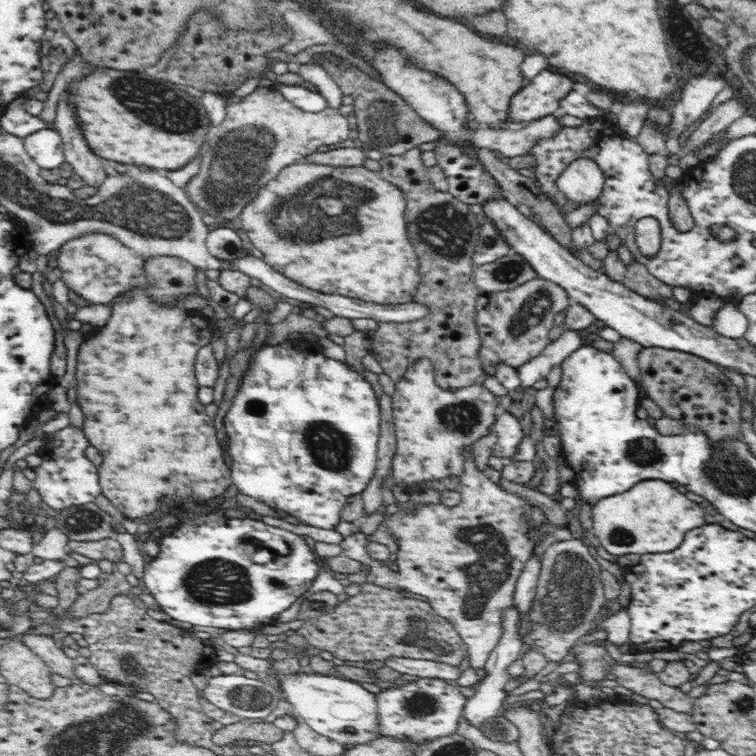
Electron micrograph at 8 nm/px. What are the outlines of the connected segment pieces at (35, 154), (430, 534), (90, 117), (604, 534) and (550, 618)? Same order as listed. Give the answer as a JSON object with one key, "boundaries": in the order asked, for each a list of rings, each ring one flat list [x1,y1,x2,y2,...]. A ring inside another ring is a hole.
{"boundaries":[[[44,128,23,138,28,155,40,168,58,168,64,161,64,143,58,131]],[[472,446,464,447,466,458,461,474,461,483,458,491,461,502,456,506,448,507,444,503,430,503,418,505,413,511,406,513,399,509,392,509,391,514,384,517,385,525,397,542,398,554,396,564,398,571,392,572,376,562,380,572,384,574,370,574,366,582,388,589,403,588,408,592,420,594,428,598,431,607,438,617,445,618,455,628,455,632,462,637,467,646,468,662,474,670,484,669,488,656,497,645,503,631,501,616,512,604,515,595,515,586,525,562,533,555,535,545,529,538,529,520,527,514,532,504,528,500,502,490,492,482,489,476,480,471,474,463,471,454]],[[96,67,90,74,76,78,66,89,68,100,88,146,106,160,125,165,144,165,162,172,182,168,198,156,200,147,213,129,200,99,182,91,179,85,133,70]],[[661,480,637,482,627,492,598,500,593,504,591,514,591,534,596,536,594,542,618,557,624,554,669,553,682,544,689,530,706,524,704,510,698,503,680,494,674,484,666,484],[616,532,630,536,616,540,610,536]],[[580,539,556,541,550,544,541,556,541,561,542,568,540,568,534,600,529,610,531,631,525,636,524,641,526,647,537,648,548,662,560,662,579,638,591,631,591,624,604,608,607,599,604,597,604,586,599,575,602,568]]]}

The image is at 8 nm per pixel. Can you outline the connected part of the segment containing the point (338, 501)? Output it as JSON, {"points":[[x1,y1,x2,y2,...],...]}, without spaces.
{"points":[[298,339,277,346,266,344,254,352,248,368,223,418,234,486,261,504,298,518,302,524,334,530,348,498,364,492,376,472,380,406,372,386,347,362,332,360]]}

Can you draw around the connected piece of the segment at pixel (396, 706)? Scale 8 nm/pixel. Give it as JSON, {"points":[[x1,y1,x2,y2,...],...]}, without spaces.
{"points":[[419,677,417,681,410,681,399,688,384,689,375,695,381,727,379,738,415,742,419,744,419,751,438,738,456,734,467,704,460,687,448,685,441,678]]}

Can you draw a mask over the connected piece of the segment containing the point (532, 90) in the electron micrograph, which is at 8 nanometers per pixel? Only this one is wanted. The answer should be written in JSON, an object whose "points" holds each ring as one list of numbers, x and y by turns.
{"points":[[550,70,534,76,514,98,510,106,509,124,538,120,559,113,560,100,574,88,574,80]]}

